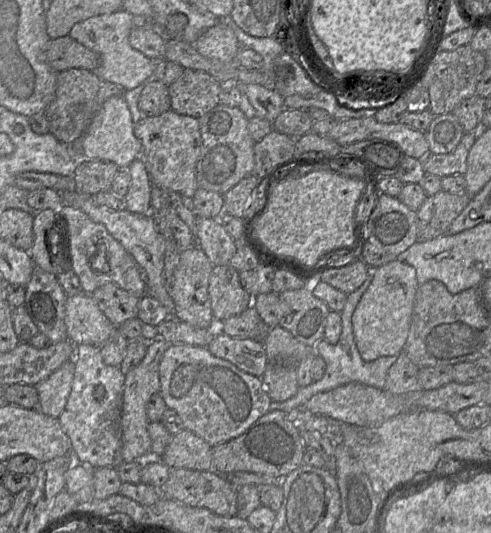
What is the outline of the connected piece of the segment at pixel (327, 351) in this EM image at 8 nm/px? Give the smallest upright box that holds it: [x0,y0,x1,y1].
[271,267,398,415]

